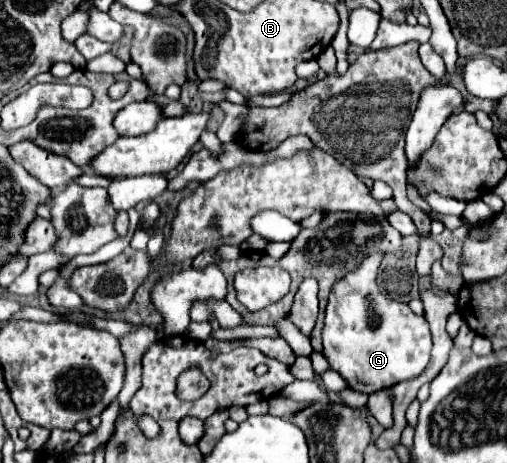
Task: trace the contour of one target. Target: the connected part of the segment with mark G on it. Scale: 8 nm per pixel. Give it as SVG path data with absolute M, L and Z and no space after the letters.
M382 255L366 257L366 263L332 287L326 307L326 325L322 329L322 353L330 367L344 377L350 389L368 395L418 377L428 365L432 349L428 321L412 313L406 303L382 297L376 285L380 261Z

